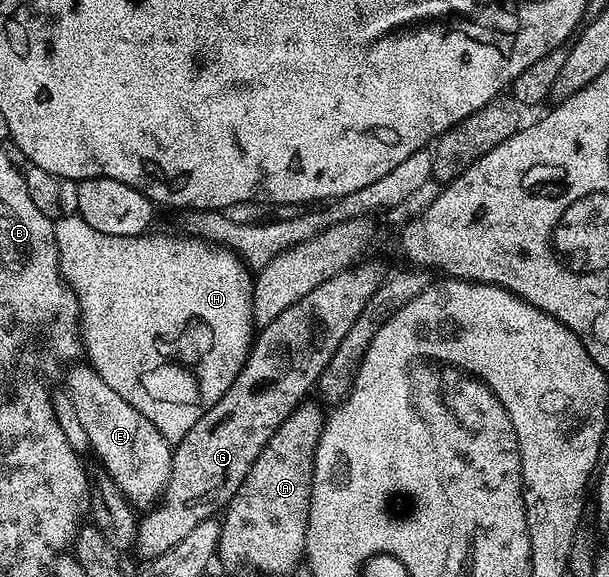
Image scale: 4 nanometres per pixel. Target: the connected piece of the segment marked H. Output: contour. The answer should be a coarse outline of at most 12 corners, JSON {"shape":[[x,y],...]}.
{"shape":[[52,227],[87,365],[169,444],[254,341],[249,267]]}

